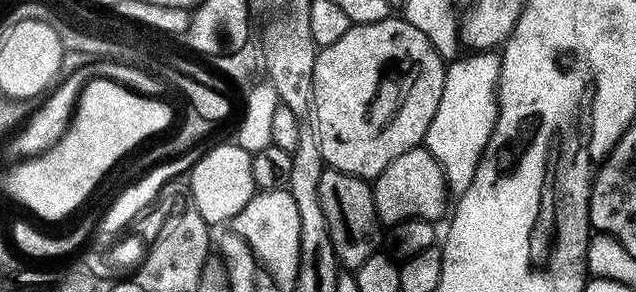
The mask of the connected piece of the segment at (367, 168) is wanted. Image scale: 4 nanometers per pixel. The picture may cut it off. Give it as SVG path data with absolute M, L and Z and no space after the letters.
M406 18L352 24L337 42L319 48L315 53L309 109L315 119L313 138L321 150L324 165L371 182L393 158L401 158L401 154L420 147L441 101L446 72L444 57Z

